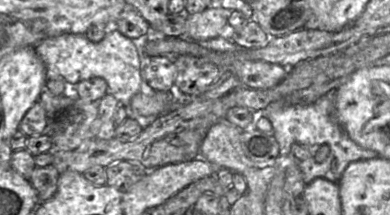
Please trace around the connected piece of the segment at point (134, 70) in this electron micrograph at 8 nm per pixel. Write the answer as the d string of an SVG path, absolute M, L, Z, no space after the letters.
M117 25L110 30L99 42L90 41L85 34L60 34L40 41L34 50L45 65L47 80L75 84L92 77L101 77L107 82L108 93L117 99L118 106L124 106L128 117L134 118L130 109L131 98L145 88L137 42L123 35Z

